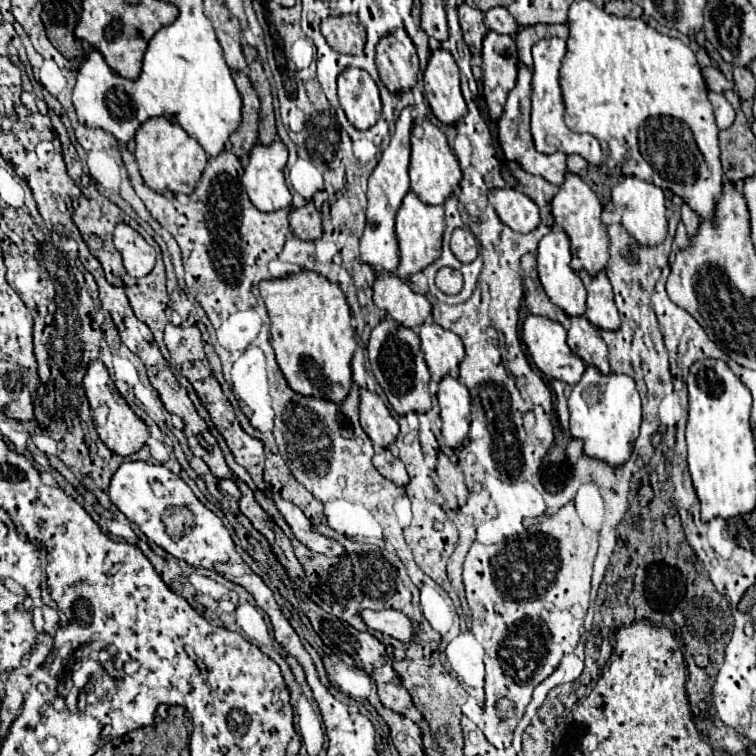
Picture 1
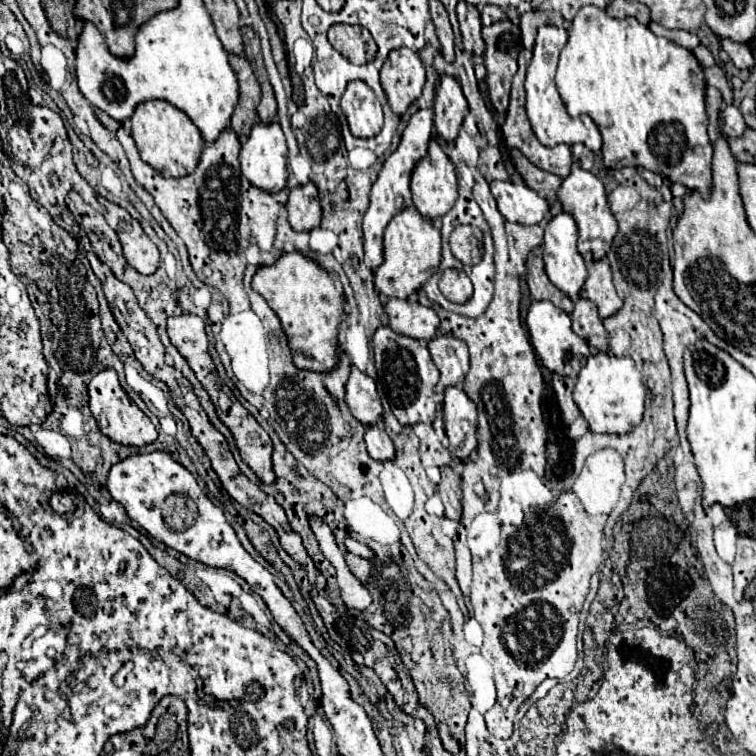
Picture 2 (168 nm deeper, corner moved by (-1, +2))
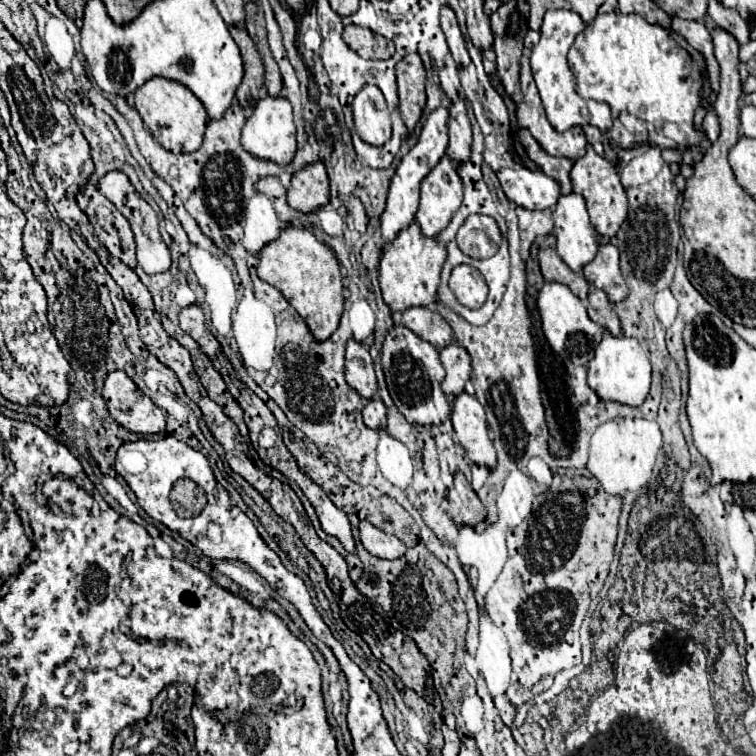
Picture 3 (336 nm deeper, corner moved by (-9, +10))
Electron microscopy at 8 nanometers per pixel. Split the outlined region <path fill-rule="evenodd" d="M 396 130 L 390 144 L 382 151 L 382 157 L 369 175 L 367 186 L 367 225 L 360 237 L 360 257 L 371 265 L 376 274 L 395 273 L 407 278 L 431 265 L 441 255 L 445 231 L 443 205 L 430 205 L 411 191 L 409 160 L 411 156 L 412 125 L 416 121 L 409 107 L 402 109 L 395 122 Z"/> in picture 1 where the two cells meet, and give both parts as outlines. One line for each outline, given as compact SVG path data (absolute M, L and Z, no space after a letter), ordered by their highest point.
M409 107L402 109L395 122L396 130L391 137L390 144L382 151L382 157L369 175L367 186L367 225L360 237L360 257L363 263L371 265L376 274L395 273L400 266L398 238L396 237L395 221L404 196L411 190L409 179L409 160L411 156L412 125L416 121Z
M409 190L398 210L395 231L400 254L400 266L395 275L408 279L440 257L445 231L445 209L443 205L424 203L414 191Z

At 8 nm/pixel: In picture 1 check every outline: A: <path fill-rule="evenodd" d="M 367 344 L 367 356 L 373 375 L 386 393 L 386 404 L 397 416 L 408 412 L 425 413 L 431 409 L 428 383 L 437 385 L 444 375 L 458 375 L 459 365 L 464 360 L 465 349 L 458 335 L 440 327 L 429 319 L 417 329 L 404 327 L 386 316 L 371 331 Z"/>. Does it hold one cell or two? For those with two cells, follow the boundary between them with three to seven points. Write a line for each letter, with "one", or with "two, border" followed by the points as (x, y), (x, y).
A: two, border (416, 329), (421, 353), (432, 382)

